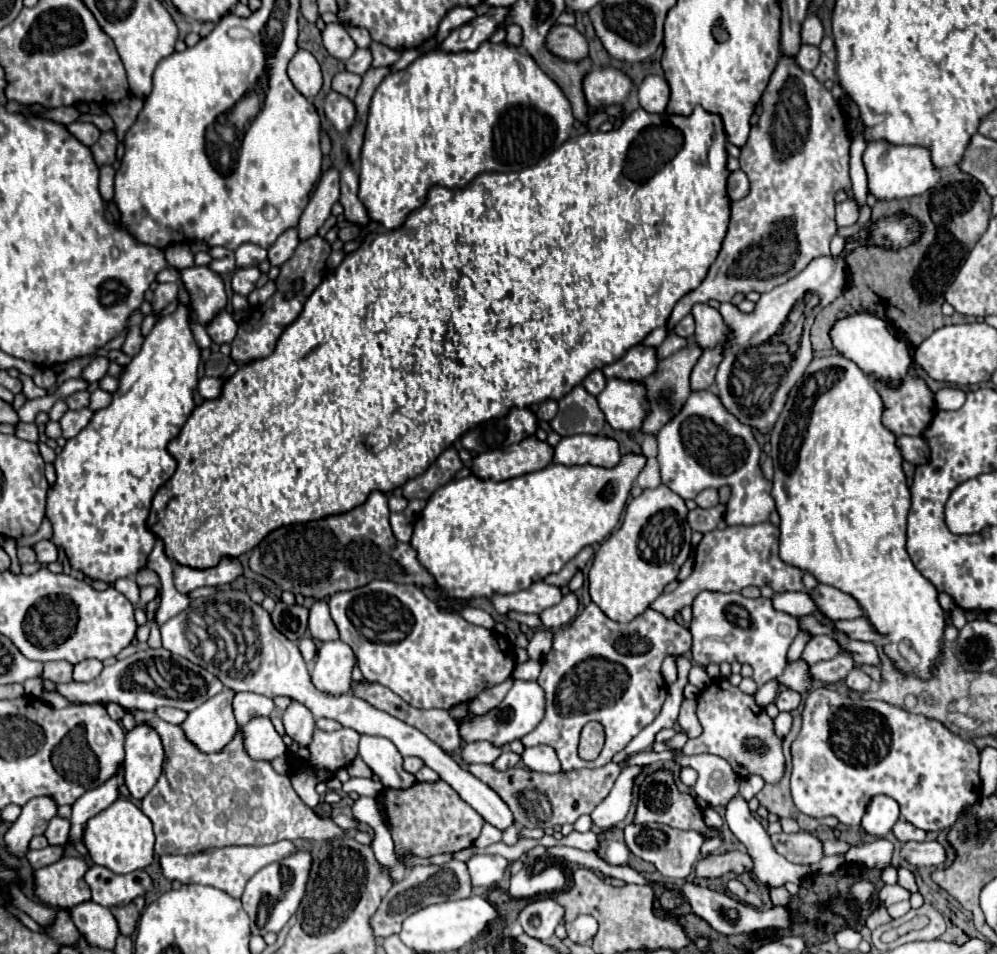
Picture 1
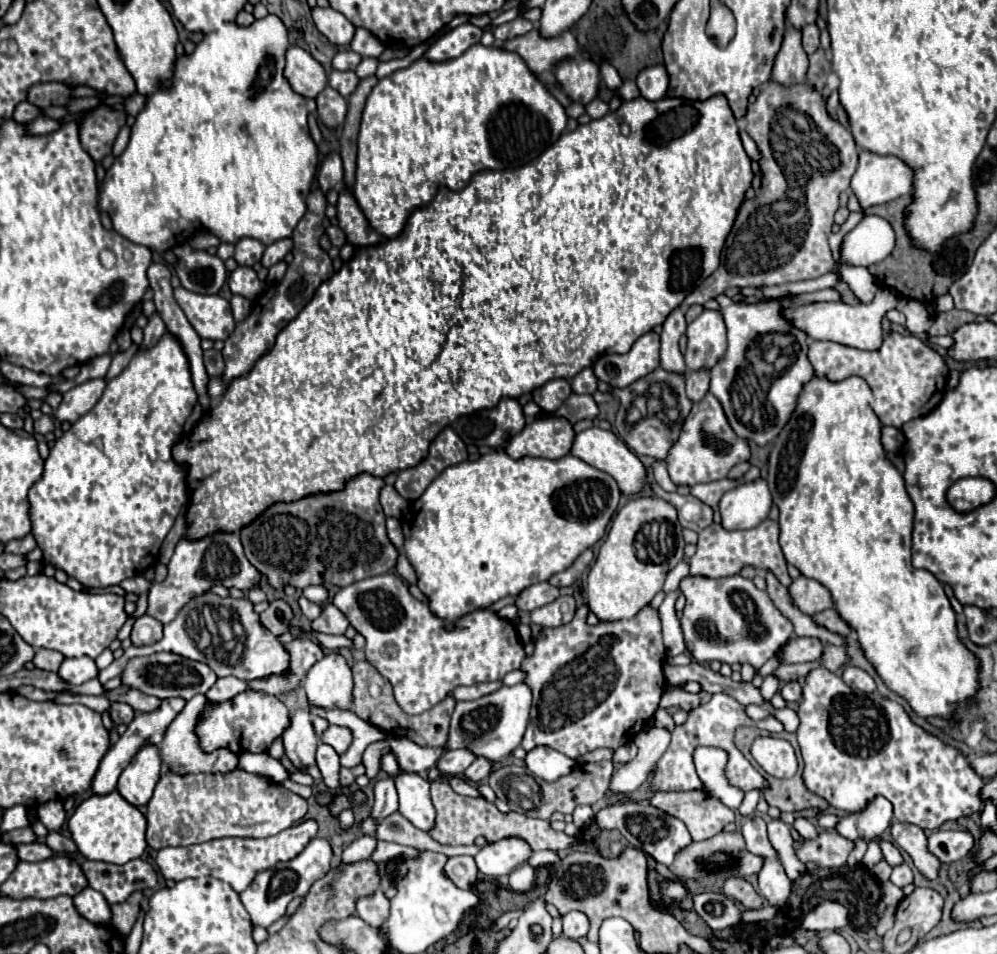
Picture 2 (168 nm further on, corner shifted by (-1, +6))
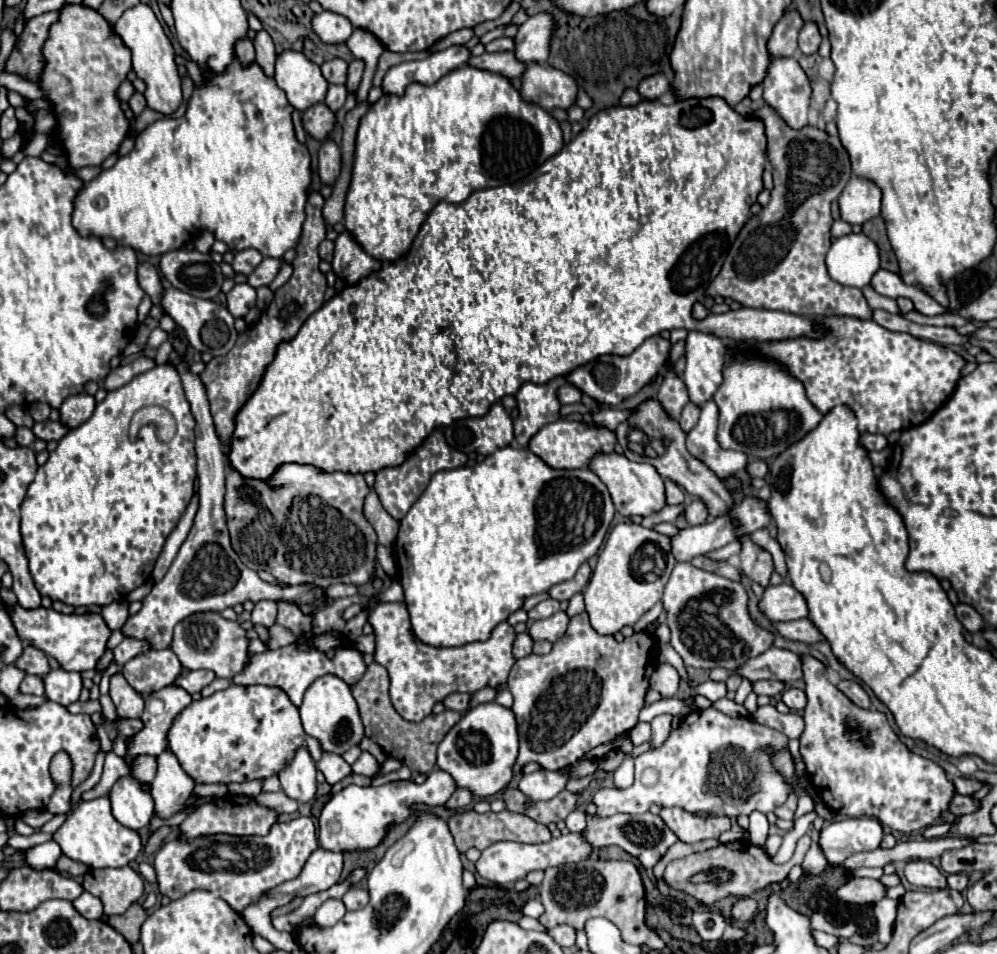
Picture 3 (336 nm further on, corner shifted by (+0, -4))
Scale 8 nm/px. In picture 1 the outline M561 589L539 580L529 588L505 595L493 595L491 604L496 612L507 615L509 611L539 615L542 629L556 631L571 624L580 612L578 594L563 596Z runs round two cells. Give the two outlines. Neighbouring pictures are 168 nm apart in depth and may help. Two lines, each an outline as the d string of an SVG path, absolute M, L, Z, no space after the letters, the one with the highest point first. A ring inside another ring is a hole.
M539 580L529 588L505 595L493 595L491 604L496 612L507 615L509 611L540 615L543 610L562 601L561 589Z
M570 592L563 596L562 601L559 601L555 606L546 608L539 615L542 622L542 629L556 631L567 624L571 624L580 612L580 598L578 594Z

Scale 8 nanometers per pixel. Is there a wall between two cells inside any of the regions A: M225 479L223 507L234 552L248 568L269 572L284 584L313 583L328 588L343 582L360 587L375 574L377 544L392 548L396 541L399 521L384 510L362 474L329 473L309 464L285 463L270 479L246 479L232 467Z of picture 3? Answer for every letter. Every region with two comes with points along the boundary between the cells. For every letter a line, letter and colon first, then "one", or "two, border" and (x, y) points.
A: two, border (370, 490), (364, 496), (362, 512), (375, 532), (377, 543)

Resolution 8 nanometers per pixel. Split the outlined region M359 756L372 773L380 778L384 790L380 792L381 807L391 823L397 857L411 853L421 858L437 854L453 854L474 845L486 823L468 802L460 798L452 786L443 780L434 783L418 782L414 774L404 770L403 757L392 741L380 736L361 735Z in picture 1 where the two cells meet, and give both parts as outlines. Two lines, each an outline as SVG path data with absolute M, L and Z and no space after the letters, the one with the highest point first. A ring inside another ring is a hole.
M361 735L359 756L385 789L405 790L418 783L414 774L404 770L403 757L392 741L380 736Z
M443 780L434 783L418 782L405 790L384 789L380 792L381 807L391 823L397 857L411 853L421 858L437 854L453 854L474 845L486 823L468 802L460 798L452 786Z

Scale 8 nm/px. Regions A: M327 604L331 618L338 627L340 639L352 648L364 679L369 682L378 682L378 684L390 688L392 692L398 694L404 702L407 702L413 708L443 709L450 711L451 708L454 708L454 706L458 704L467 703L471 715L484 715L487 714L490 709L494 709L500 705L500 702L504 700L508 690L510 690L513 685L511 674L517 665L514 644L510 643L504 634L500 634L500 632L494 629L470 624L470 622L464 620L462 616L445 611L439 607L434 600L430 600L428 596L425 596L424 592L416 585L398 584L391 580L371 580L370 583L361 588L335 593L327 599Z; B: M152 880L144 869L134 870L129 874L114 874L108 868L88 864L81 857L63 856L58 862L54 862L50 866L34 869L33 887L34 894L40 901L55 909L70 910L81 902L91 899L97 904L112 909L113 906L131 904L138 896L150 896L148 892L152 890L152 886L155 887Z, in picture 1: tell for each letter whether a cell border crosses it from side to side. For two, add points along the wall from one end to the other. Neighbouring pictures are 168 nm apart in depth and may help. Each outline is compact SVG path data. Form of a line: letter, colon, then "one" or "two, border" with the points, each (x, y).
A: two, border (511, 677), (491, 687), (487, 687), (466, 702)
B: two, border (90, 864), (83, 875), (83, 879), (90, 890), (91, 898)

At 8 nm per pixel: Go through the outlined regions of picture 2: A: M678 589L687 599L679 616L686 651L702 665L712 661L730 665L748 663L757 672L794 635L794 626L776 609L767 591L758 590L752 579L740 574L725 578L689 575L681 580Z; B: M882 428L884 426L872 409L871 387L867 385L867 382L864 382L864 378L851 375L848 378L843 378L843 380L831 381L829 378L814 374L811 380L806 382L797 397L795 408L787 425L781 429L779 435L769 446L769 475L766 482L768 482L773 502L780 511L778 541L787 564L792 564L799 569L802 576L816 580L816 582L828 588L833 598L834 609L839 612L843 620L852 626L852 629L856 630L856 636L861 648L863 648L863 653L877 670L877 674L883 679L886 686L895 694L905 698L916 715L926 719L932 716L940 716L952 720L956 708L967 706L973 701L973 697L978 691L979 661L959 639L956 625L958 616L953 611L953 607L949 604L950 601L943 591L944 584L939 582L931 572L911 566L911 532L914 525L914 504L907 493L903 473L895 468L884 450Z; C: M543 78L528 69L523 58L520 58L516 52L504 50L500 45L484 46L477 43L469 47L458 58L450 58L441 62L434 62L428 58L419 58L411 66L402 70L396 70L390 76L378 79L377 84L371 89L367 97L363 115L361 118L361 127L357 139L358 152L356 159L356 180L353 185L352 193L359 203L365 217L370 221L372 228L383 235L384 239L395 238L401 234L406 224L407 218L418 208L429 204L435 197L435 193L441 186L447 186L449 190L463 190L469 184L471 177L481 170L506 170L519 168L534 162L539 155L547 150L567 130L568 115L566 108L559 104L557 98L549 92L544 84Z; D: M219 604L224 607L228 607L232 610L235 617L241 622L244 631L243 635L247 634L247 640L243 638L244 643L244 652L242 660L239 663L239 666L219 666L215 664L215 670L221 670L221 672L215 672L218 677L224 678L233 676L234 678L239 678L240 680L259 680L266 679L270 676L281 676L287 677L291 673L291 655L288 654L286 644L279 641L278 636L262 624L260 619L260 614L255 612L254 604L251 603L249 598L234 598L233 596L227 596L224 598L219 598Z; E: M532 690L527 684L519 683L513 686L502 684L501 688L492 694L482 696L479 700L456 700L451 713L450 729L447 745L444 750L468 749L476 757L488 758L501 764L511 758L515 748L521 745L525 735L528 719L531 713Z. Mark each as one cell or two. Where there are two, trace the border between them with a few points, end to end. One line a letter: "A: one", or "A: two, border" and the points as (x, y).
A: one
B: one
C: one
D: one
E: one

